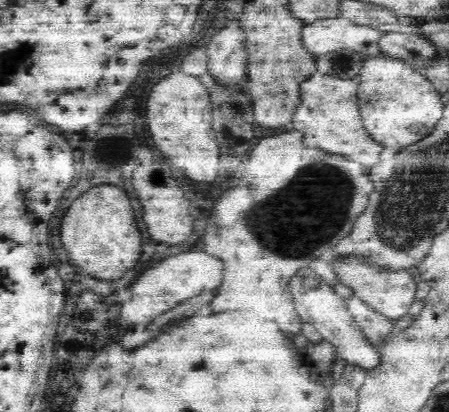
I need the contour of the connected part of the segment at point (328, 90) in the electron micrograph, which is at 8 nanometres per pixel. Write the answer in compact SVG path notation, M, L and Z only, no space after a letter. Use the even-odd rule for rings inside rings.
M322 73L310 75L310 79L300 85L300 105L294 113L292 130L304 134L304 145L308 148L322 150L334 156L344 156L370 169L384 155L382 147L378 147L364 133L356 95L357 80L342 81L338 77ZM362 151L368 151L368 155L362 155Z

